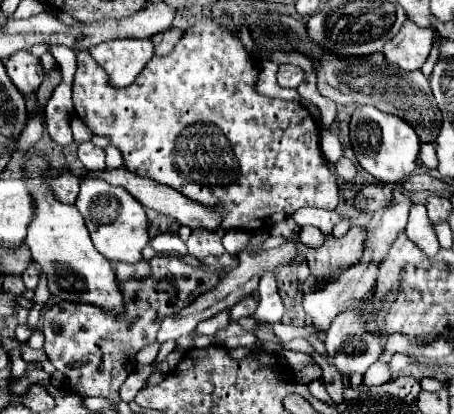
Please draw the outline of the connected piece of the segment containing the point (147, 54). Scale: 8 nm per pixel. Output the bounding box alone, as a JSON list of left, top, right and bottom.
[88,39,152,89]

